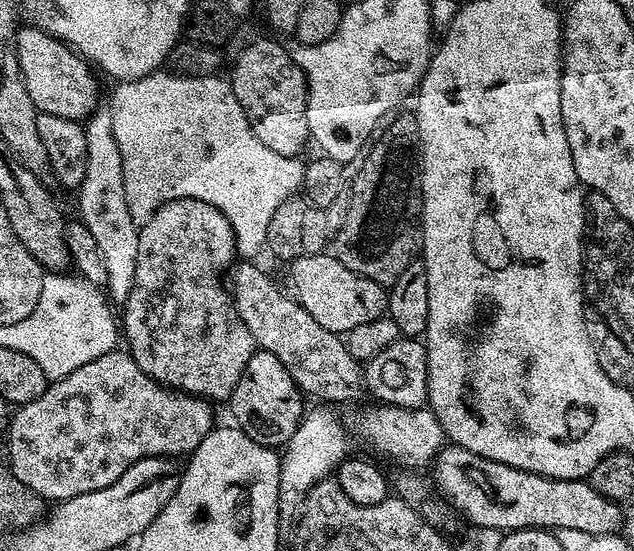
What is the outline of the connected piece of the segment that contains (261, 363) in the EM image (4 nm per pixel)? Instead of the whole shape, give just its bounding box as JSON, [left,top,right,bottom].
[228,348,304,447]

